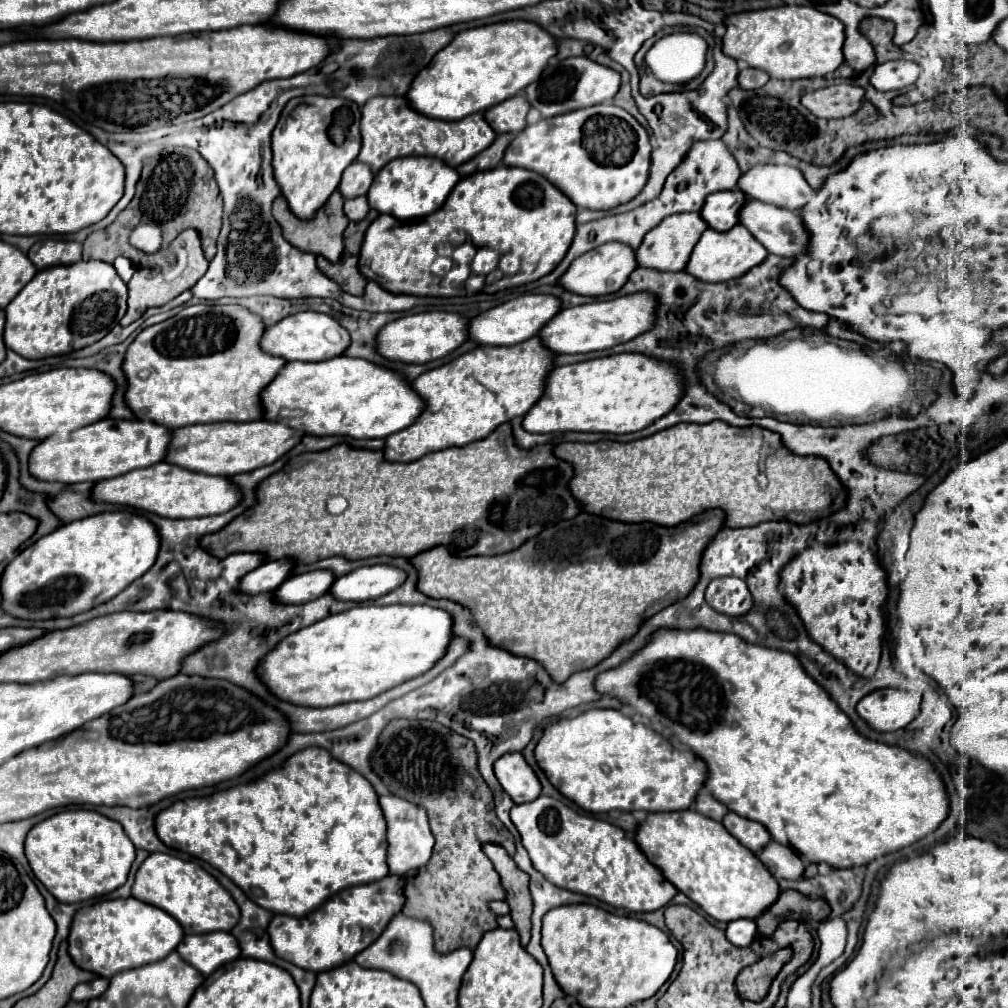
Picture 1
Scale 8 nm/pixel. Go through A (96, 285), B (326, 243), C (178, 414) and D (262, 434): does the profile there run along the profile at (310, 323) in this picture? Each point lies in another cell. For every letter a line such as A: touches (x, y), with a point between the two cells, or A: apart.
A: apart
B: apart
C: touches (266, 351)
D: apart

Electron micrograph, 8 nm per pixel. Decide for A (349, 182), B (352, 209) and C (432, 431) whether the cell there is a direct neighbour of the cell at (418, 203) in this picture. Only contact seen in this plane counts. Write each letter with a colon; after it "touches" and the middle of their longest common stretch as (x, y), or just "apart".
A: touches (370, 185)
B: touches (367, 202)
C: apart

